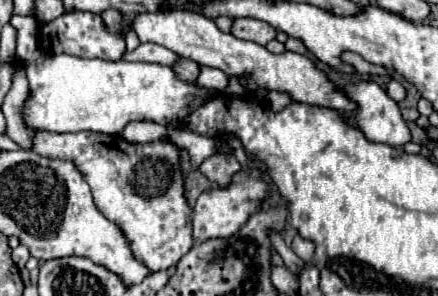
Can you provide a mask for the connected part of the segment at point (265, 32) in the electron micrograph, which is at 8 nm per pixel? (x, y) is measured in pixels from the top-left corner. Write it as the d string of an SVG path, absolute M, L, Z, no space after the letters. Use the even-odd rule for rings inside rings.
M235 18L231 34L241 40L251 40L265 46L269 40L277 36L277 30L271 24L257 18Z

